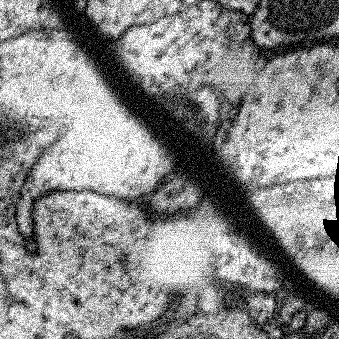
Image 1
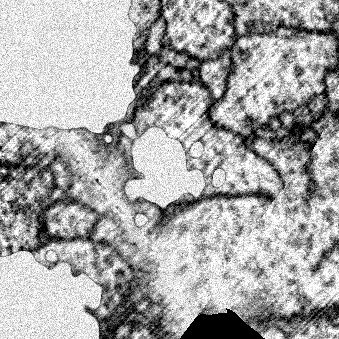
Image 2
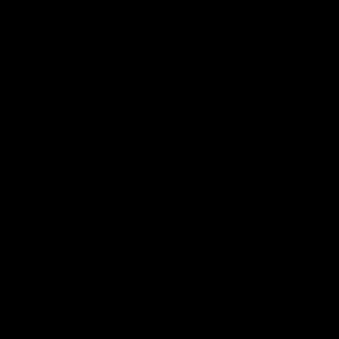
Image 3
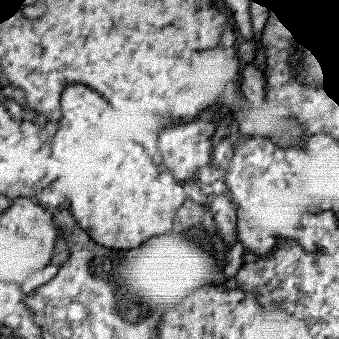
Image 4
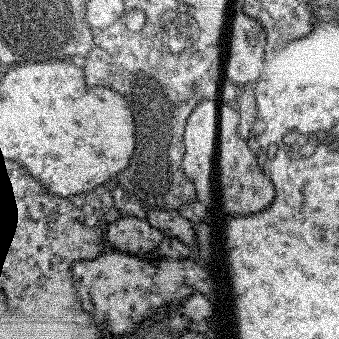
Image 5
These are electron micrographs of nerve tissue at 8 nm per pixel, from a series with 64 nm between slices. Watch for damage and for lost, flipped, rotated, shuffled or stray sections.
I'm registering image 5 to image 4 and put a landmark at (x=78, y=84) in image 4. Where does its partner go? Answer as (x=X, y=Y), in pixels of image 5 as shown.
(x=274, y=208)

